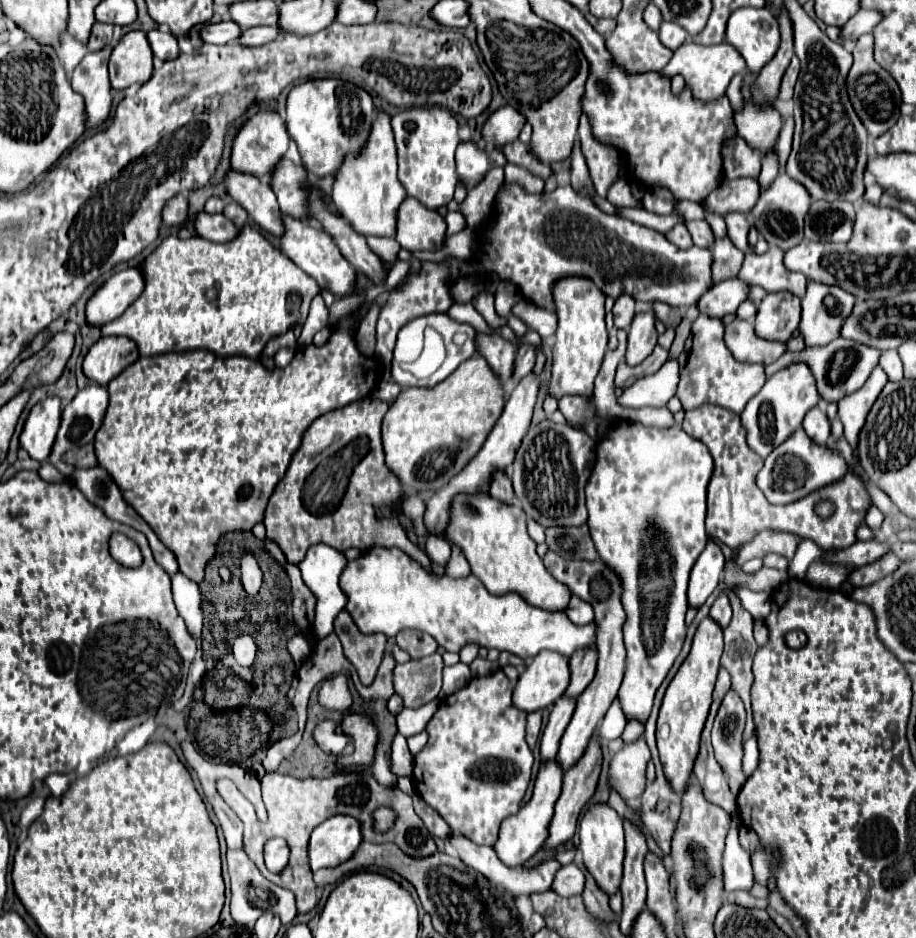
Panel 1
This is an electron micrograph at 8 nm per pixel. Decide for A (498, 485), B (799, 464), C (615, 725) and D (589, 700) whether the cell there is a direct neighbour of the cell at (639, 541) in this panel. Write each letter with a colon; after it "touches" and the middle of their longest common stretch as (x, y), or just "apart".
A: apart
B: apart
C: touches (621, 707)
D: touches (624, 620)

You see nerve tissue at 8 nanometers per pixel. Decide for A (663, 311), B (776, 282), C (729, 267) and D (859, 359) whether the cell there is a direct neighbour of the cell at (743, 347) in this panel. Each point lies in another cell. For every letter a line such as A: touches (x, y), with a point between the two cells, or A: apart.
A: apart
B: apart
C: apart
D: touches (775, 359)

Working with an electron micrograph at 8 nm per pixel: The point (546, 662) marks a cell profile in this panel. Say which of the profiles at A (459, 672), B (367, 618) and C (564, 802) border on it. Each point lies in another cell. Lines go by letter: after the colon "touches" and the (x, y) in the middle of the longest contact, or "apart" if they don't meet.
A: apart
B: touches (549, 650)
C: apart

